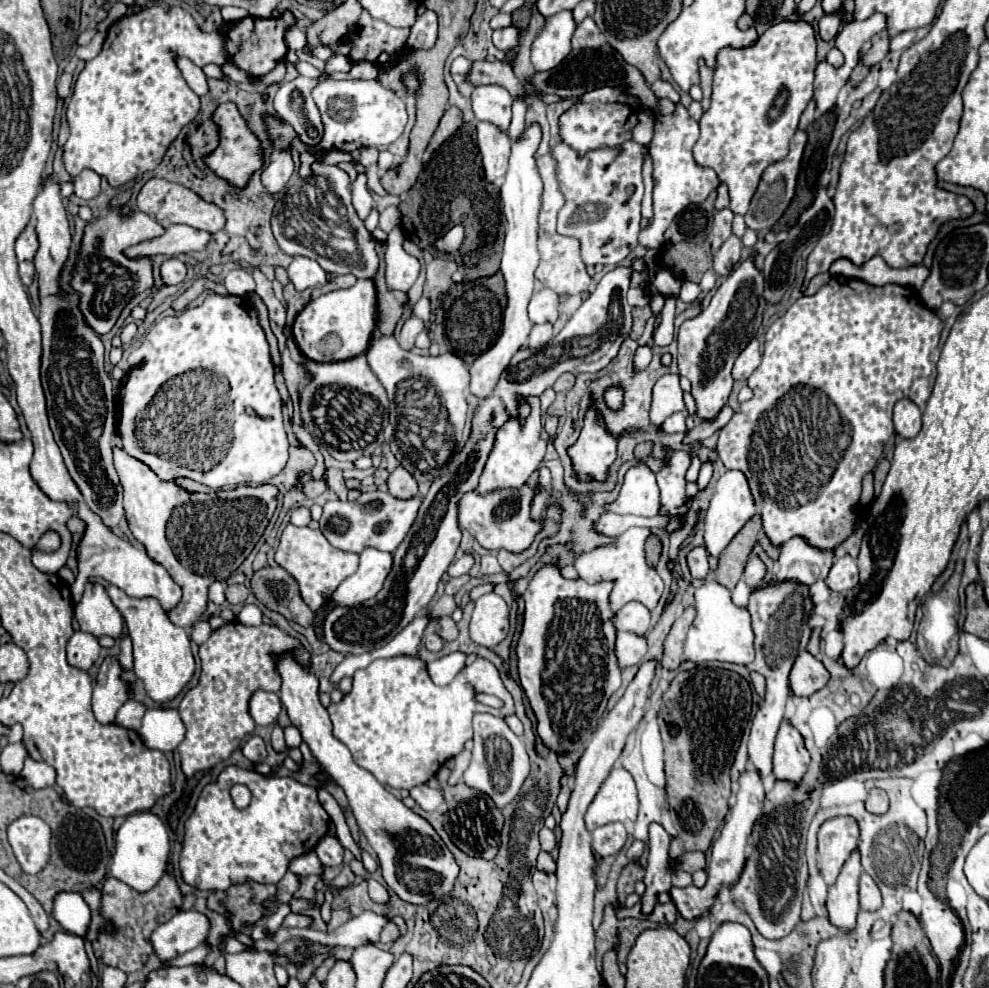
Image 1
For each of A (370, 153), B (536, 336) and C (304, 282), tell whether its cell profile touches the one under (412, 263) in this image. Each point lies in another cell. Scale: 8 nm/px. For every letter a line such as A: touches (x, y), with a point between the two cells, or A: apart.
A: apart
B: apart
C: apart

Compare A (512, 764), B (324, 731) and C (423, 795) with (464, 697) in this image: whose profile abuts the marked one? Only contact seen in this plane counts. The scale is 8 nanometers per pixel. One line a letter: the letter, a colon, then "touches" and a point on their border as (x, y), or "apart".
A: touches (482, 712)
B: touches (352, 756)
C: touches (417, 785)

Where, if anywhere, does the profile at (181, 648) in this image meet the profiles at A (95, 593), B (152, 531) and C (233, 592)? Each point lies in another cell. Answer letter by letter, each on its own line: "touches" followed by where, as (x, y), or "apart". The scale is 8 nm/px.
A: touches (115, 606)
B: touches (173, 622)
C: apart

